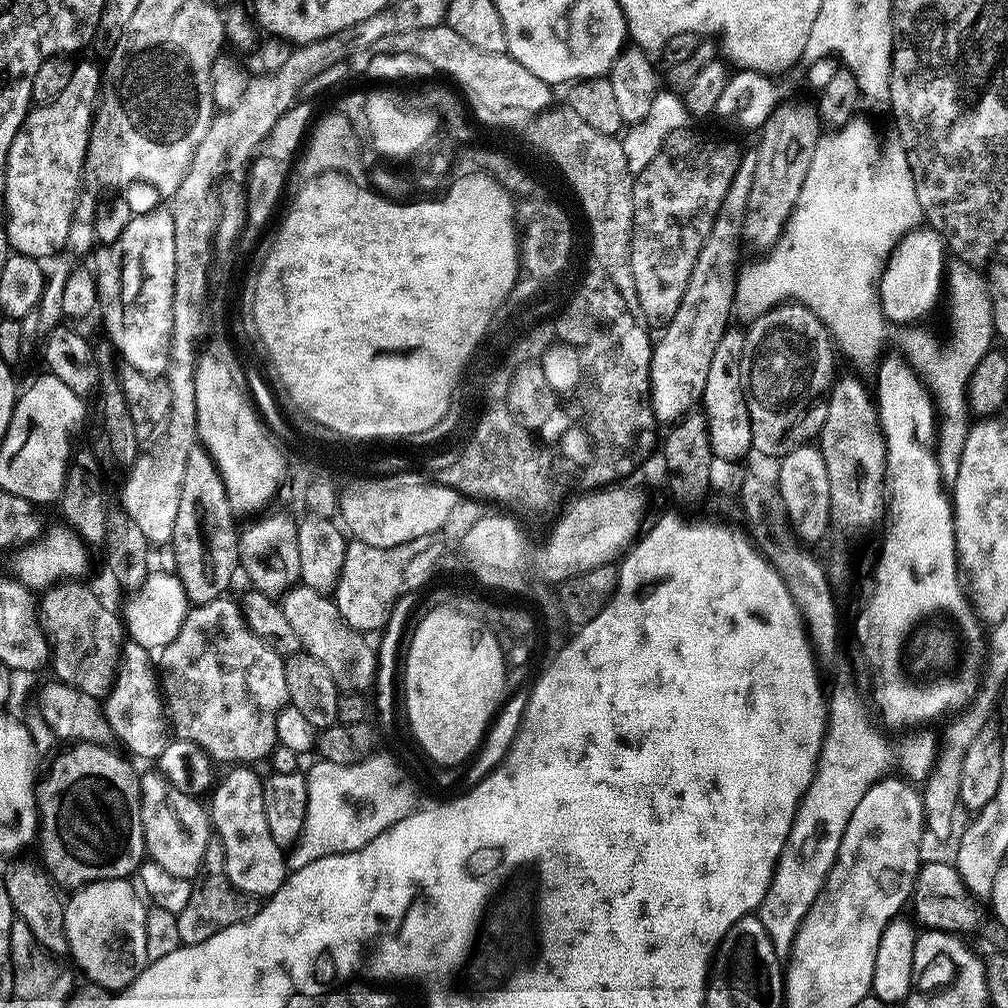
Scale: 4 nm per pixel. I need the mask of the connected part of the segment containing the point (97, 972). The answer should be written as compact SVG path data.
M127 879L99 880L73 891L69 895L71 898L65 901L64 932L67 934L69 953L86 974L85 977L102 986L107 992L117 992L128 987L150 962L146 954L148 908L141 893L130 883L132 882Z

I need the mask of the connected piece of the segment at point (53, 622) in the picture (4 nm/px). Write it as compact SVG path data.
M60 582L47 589L44 597L38 600L38 619L40 627L50 645L50 668L56 671L55 679L61 684L80 688L86 694L103 697L113 686L117 665L120 662L122 639L122 620L116 616L84 585L84 582Z

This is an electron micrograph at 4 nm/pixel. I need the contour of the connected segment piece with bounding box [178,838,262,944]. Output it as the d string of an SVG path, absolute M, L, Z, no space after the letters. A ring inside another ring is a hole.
M213 838L206 846L203 871L202 879L199 881L201 884L198 884L193 891L186 910L182 910L178 914L181 937L186 938L187 943L190 944L197 944L199 940L204 940L207 936L213 936L226 926L234 926L241 924L244 920L249 920L262 907L261 901L257 897L238 891L228 881L228 876L224 872L224 847L219 838Z

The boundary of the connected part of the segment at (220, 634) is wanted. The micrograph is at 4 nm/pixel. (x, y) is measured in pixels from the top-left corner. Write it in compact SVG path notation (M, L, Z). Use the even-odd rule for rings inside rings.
M228 599L212 600L209 604L201 604L189 611L185 621L182 622L181 630L178 631L178 636L159 653L158 675L163 693L163 703L167 711L167 721L171 731L181 740L194 742L206 755L211 756L213 761L220 762L220 760L225 760L228 766L232 766L237 762L252 762L248 760L260 760L263 756L264 759L271 757L278 744L276 738L276 717L280 715L281 709L289 703L289 698L288 687L286 686L285 657L277 655L274 650L270 650L270 646L266 646L266 642L262 642L262 638L258 638L246 626L239 603L235 599Z

